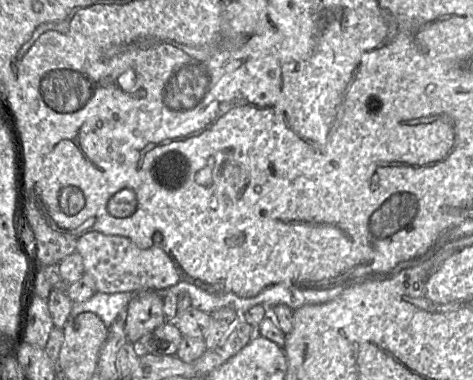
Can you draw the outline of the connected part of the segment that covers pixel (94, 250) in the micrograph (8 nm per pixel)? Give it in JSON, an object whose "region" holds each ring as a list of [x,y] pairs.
{"region":[[[90,231],[77,238],[76,251],[81,255],[84,273],[89,274],[96,287],[96,292],[118,293],[154,290],[162,291],[177,284],[179,279],[178,269],[172,258],[161,247],[160,234],[153,236],[155,244],[148,249],[140,249],[129,238],[120,235],[106,235],[98,231]]]}

